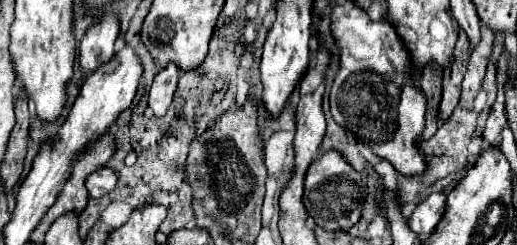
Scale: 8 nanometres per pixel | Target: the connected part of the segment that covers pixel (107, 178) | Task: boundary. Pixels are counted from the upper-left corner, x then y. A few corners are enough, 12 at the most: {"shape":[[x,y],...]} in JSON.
{"shape":[[106,166],[86,178],[92,198],[110,194],[116,174]]}

